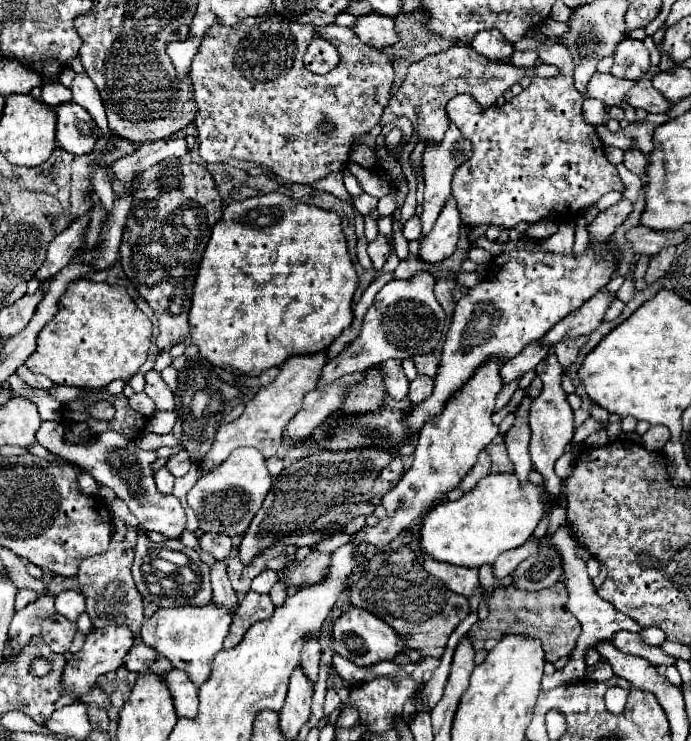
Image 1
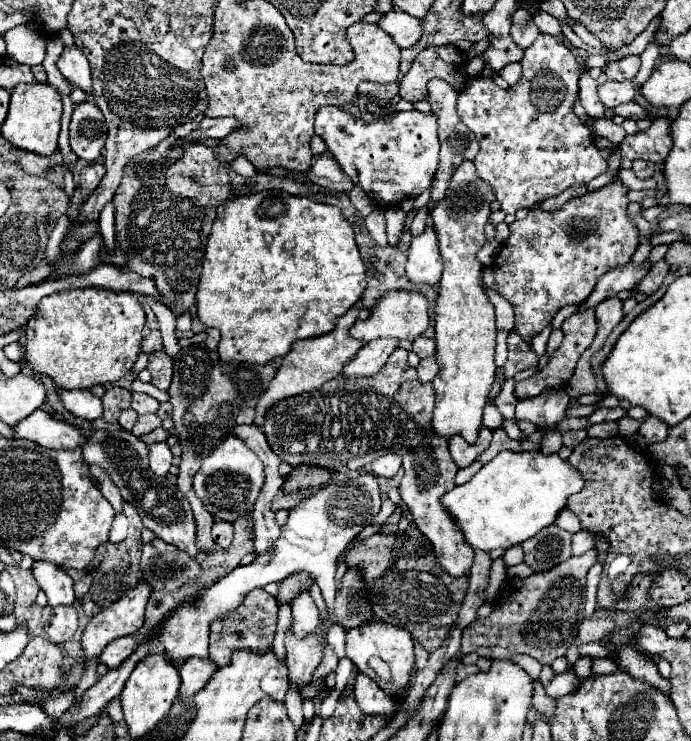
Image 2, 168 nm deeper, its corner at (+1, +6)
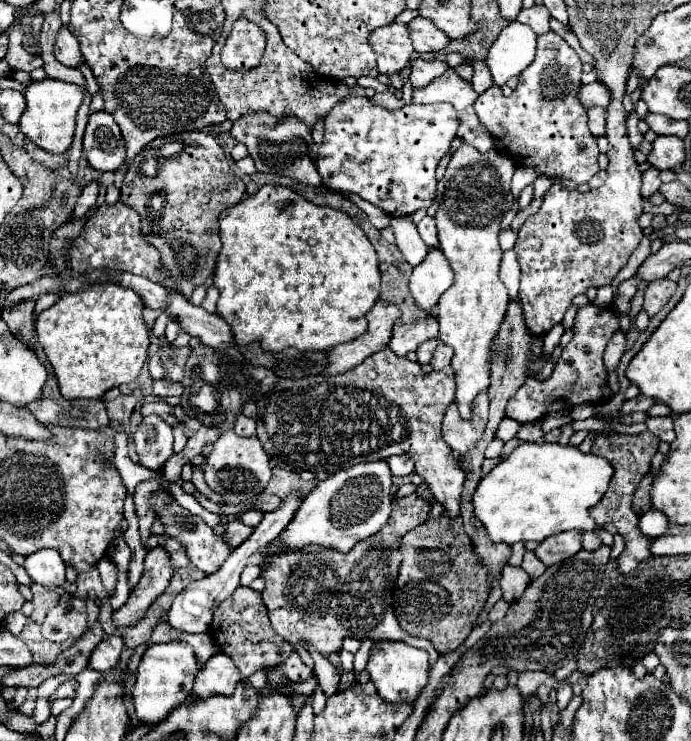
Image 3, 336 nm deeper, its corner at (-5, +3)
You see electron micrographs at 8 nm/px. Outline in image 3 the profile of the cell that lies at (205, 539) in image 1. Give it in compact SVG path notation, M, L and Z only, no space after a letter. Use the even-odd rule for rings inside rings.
M231 521L227 523L227 531L225 531L225 539L229 543L229 547L239 547L239 543L243 543L243 539L247 539L251 535L251 527L245 527L241 521Z

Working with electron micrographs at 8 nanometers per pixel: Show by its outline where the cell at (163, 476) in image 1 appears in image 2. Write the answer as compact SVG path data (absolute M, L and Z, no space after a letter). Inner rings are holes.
M153 442L149 444L149 468L157 474L157 476L167 476L169 468L171 468L171 448L167 446L167 442Z

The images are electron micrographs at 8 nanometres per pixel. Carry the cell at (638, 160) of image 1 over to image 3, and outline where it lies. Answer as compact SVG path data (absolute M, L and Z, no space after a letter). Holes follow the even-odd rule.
M651 165L651 167L643 173L643 189L641 189L643 197L649 197L649 195L653 195L653 193L659 189L659 185L661 185L659 173L661 173L661 171L659 171L655 165Z

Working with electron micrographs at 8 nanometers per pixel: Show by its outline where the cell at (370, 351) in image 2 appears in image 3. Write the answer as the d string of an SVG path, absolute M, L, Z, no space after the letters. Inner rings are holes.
M435 319L429 321L419 321L419 323L397 323L393 327L393 337L389 341L389 347L395 355L405 357L409 351L415 351L425 339L437 337L439 333L439 325Z

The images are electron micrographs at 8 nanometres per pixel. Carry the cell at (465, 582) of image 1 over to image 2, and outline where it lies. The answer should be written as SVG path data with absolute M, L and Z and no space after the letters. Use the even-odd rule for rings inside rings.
M397 348L387 364L371 378L353 378L345 380L345 376L337 376L329 380L325 386L321 386L317 392L303 392L301 396L291 396L291 400L281 400L281 404L273 404L269 408L269 414L265 414L263 432L267 436L267 442L271 450L281 458L281 462L289 466L317 466L317 468L329 468L339 470L343 466L351 470L367 468L367 454L385 454L385 448L391 448L403 458L405 478L401 480L401 498L409 506L413 514L415 526L425 532L429 542L433 544L437 552L439 564L453 576L469 576L471 564L473 564L473 548L465 544L465 536L461 536L461 528L453 524L453 516L441 508L441 496L449 492L455 486L455 474L457 464L449 456L447 440L433 436L431 428L431 416L435 408L435 396L433 396L433 384L417 380L417 370L409 366L407 362L407 350Z

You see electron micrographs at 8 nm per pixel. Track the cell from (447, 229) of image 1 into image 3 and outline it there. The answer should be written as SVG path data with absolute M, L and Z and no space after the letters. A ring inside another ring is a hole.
M429 249L427 257L413 269L409 289L415 303L427 311L435 309L439 297L451 287L453 271L441 249Z

